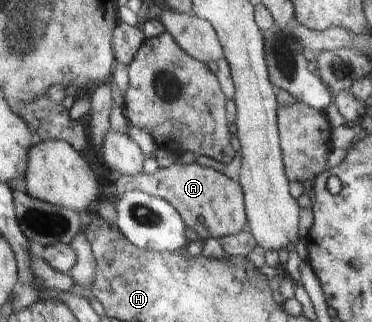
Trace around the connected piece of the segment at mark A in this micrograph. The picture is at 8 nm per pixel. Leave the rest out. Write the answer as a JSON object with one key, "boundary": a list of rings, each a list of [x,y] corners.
{"boundary":[[[179,160],[169,168],[160,168],[153,175],[142,173],[120,176],[115,183],[120,195],[138,190],[163,200],[168,200],[180,212],[187,227],[196,231],[204,241],[237,234],[246,225],[244,198],[238,183],[228,179],[223,172],[206,169],[198,162],[181,164]]]}

